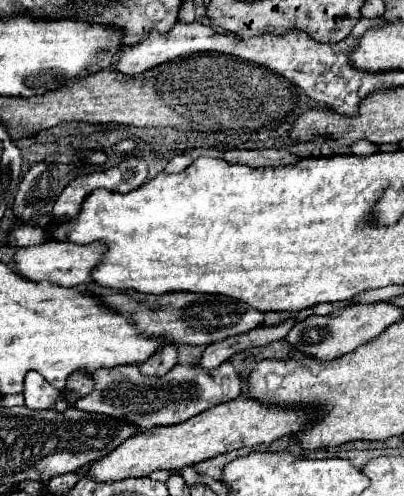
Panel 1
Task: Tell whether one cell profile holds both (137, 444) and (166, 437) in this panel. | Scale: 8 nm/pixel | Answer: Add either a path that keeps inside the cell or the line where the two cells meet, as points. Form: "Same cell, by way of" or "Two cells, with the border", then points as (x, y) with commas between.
Same cell, by way of (151, 442)

